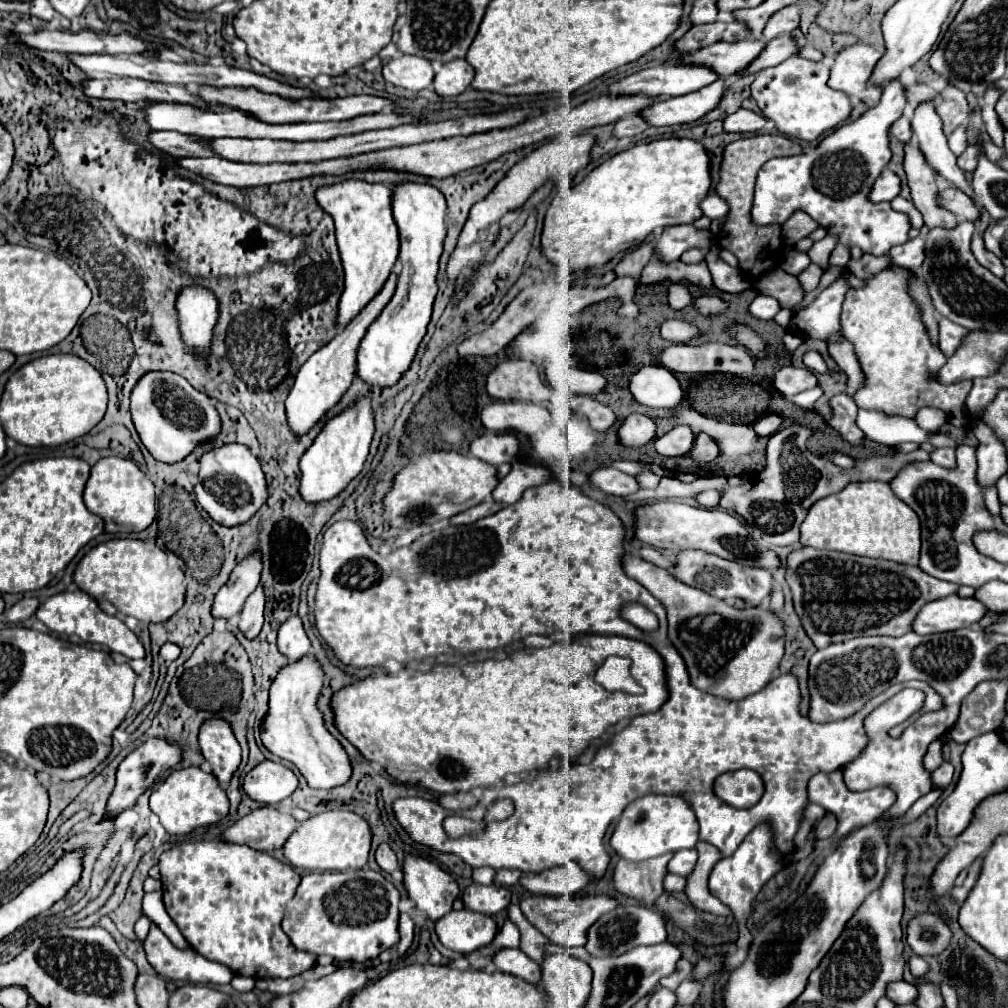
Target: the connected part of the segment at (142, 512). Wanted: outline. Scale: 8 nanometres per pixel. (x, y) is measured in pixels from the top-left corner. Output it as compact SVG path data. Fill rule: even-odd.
M104 457L92 467L84 491L84 503L88 511L104 519L108 533L138 533L144 531L156 517L156 495L152 481L136 467L134 461L122 457Z

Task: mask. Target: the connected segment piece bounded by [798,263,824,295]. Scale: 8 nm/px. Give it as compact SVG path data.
M810 265L808 269L804 269L800 275L798 275L798 281L800 281L800 287L802 287L802 291L804 291L804 295L808 295L808 293L812 293L812 291L816 291L816 287L818 287L818 281L820 281L820 275L824 273L824 269L820 269L818 265Z

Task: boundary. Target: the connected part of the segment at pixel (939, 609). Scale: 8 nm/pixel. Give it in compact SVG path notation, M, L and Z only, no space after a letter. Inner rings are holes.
M948 595L926 603L912 623L912 631L918 635L932 635L944 631L956 631L978 623L988 609L976 599L962 599L958 595Z

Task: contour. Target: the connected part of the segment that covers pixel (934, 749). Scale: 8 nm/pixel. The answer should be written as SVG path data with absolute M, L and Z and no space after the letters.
M936 739L936 741L932 741L928 745L928 751L926 751L924 759L922 759L922 765L924 765L926 771L934 771L934 767L938 767L942 761L944 761L942 759L942 741Z

